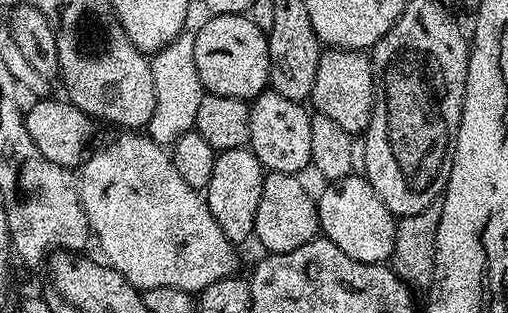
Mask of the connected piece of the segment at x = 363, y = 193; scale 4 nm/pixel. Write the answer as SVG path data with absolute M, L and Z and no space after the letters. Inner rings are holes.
M366 176L343 177L340 181L330 182L322 187L324 188L323 194L318 194L317 197L319 227L322 236L329 238L333 243L337 243L337 247L341 247L341 251L345 251L345 255L349 255L361 263L378 265L390 262L391 252L395 249L397 218L389 211L389 207L385 207L385 203L381 203L381 199L377 199L377 191L373 191L373 187L368 183Z

